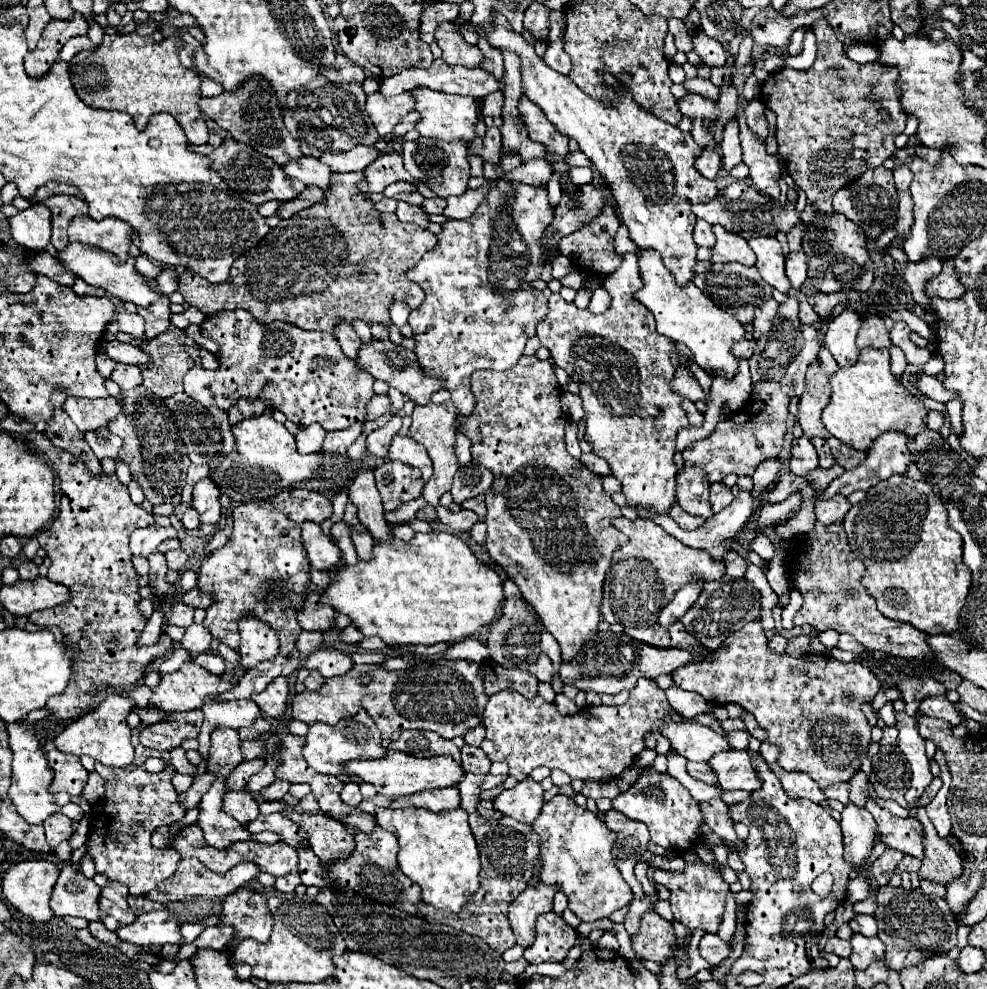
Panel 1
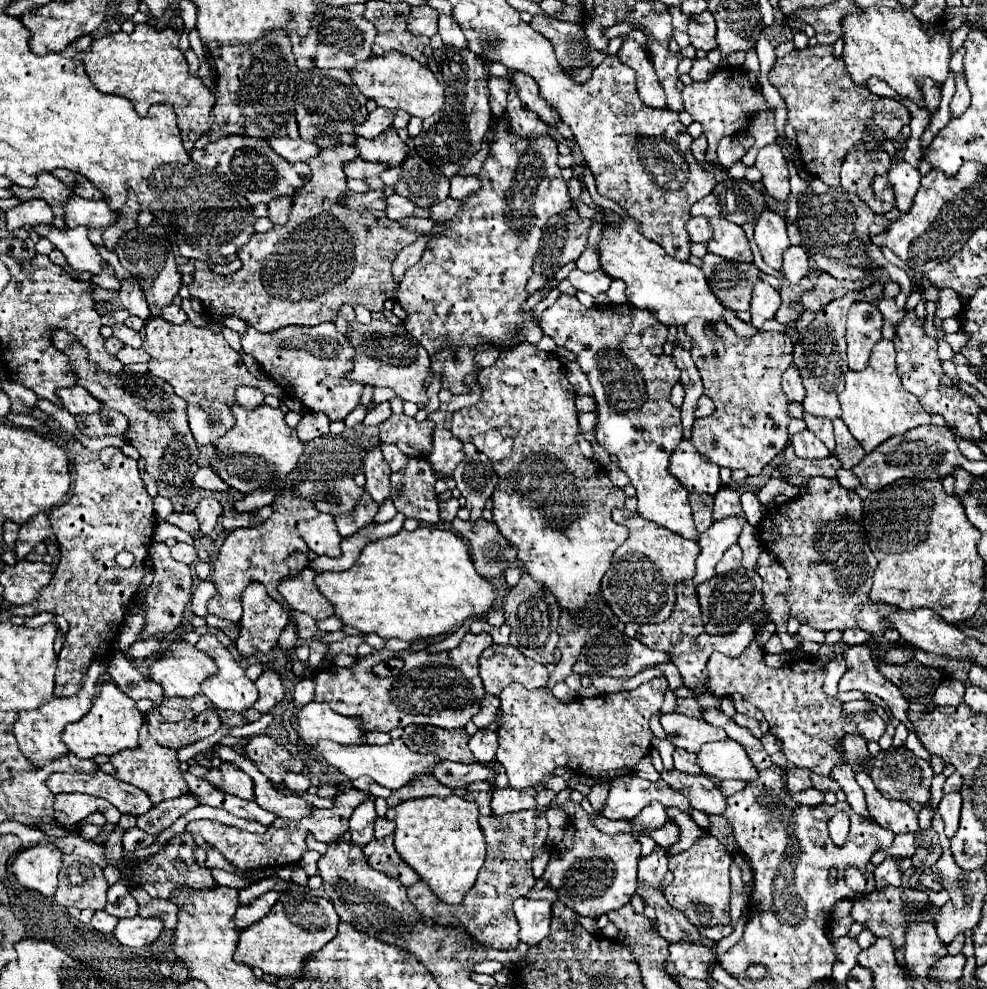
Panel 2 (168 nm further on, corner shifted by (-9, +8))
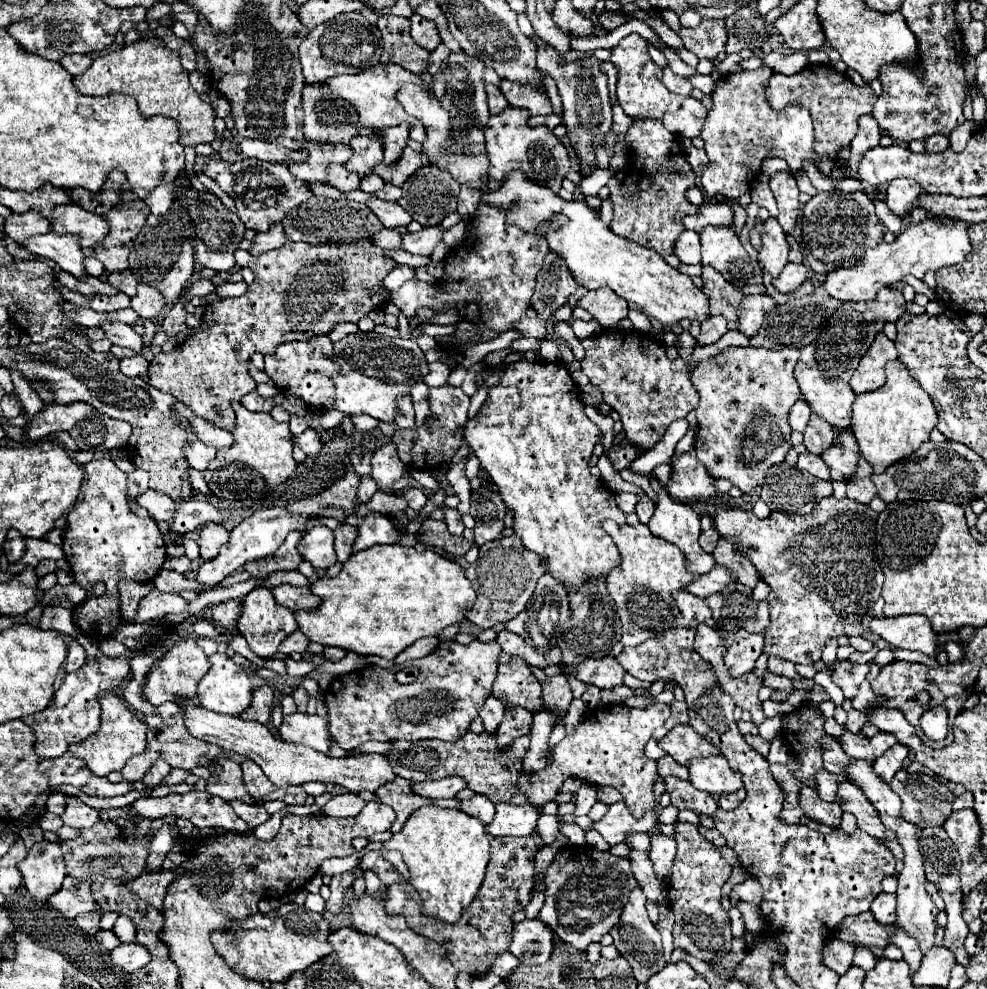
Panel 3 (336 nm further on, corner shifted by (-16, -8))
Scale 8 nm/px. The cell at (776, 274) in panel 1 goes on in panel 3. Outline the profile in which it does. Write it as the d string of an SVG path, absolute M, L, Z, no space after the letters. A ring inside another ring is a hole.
M768 218L764 222L762 248L758 250L760 264L776 278L776 276L780 276L782 268L790 262L788 252L790 252L790 246L786 240L786 232L782 230L782 226L778 224L776 218Z

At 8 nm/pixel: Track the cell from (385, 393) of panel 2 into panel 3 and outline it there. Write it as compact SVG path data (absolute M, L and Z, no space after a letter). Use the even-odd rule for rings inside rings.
M354 414L352 416L352 422L354 422L356 430L362 430L362 432L372 432L380 424L380 420L376 420L376 418L368 416L368 414Z

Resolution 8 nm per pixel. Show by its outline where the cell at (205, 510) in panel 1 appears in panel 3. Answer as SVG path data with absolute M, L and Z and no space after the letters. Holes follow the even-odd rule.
M212 522L212 524L204 526L198 534L198 546L200 546L202 560L212 560L212 556L216 556L218 548L228 542L228 536L230 536L230 532L222 524Z

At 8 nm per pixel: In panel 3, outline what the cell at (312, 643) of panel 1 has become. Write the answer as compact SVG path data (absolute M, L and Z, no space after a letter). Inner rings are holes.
M296 630L294 634L290 634L290 636L280 644L280 648L278 648L278 650L280 650L282 654L290 656L292 652L306 652L308 644L310 644L308 636L306 636L306 634L302 634L300 630Z

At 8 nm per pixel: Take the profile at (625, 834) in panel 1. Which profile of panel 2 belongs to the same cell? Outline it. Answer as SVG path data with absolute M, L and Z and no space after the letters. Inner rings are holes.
M653 802L649 804L649 808L643 808L641 814L633 820L635 824L635 834L643 834L643 826L647 828L659 828L667 822L667 814L665 814L665 806L661 802Z

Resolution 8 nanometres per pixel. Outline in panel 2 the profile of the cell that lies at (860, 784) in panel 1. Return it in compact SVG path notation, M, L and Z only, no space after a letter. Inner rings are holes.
M845 736L843 740L843 748L849 754L849 764L855 772L869 772L867 768L857 764L857 758L869 758L869 750L867 750L867 742L861 736Z

